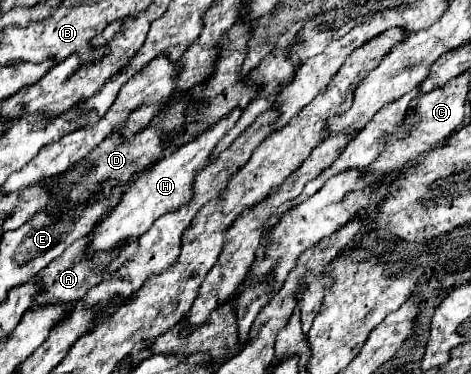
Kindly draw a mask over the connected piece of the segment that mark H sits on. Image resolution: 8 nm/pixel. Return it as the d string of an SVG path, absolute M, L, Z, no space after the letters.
M237 109L233 117L225 117L225 121L217 121L217 125L213 125L209 133L201 133L197 141L189 141L189 145L181 145L177 153L169 153L163 157L163 161L153 163L153 169L139 173L129 183L129 189L125 189L125 197L121 197L121 205L117 205L117 209L113 209L113 213L109 213L109 217L105 217L105 221L101 221L101 225L97 225L93 233L89 233L89 245L87 245L89 255L97 251L109 251L117 243L127 239L139 239L141 233L145 233L157 217L165 213L173 213L181 209L181 205L187 205L193 199L193 181L197 173L201 173L213 163L215 145L237 123L239 115L241 109Z

